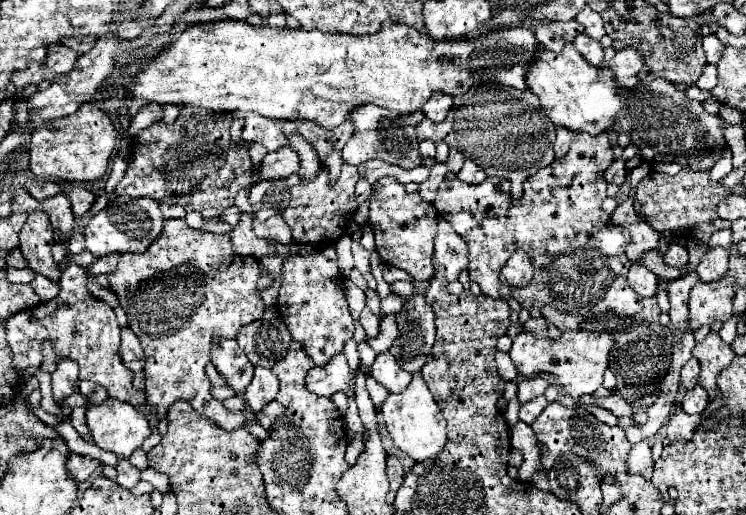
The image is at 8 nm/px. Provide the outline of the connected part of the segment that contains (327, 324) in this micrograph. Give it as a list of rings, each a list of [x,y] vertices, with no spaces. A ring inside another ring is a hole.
[[[316,247],[316,253],[290,255],[282,265],[284,283],[278,293],[278,311],[288,325],[290,335],[300,341],[316,365],[328,363],[334,355],[342,353],[342,347],[354,333],[354,319],[348,311],[348,301],[342,289],[342,275],[336,261],[324,257],[322,249]]]

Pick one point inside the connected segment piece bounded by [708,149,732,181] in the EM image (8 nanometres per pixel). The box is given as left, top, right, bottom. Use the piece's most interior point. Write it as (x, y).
(724, 166)

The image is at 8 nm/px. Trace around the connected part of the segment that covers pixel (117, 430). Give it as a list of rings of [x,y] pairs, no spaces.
[[[106,399],[102,405],[92,405],[88,407],[86,411],[86,421],[88,421],[88,427],[90,427],[90,433],[92,433],[92,439],[94,443],[104,449],[104,451],[112,451],[124,459],[130,459],[130,455],[142,447],[144,439],[150,437],[150,425],[148,425],[148,419],[146,419],[146,413],[136,409],[134,405],[130,403],[124,403],[124,401],[116,401],[116,399]]]

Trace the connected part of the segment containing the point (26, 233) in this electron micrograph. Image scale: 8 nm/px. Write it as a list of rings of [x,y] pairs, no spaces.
[[[28,213],[28,221],[20,231],[20,251],[26,257],[30,269],[60,283],[60,267],[52,259],[52,225],[46,213]]]

